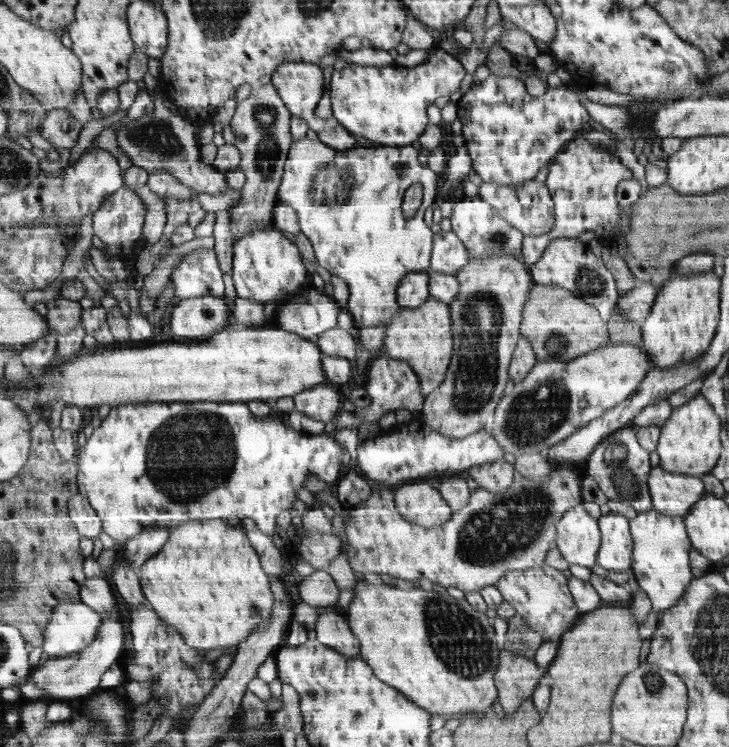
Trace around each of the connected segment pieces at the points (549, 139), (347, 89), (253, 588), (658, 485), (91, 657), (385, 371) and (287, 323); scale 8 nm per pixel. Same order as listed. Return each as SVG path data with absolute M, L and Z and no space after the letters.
M492 74L484 81L479 83L475 82L472 84L469 91L465 93L461 100L457 103L457 107L457 118L462 123L462 137L460 142L465 144L467 150L470 152L474 171L479 175L483 182L497 183L501 185L517 185L534 180L535 176L539 174L539 170L541 170L541 168L545 168L547 164L553 163L556 159L556 156L564 150L564 147L567 146L569 142L575 140L577 136L588 129L592 120L591 116L589 116L589 112L587 112L587 108L581 104L581 100L579 100L579 94L575 94L575 92L568 90L567 86L565 85L556 88L549 87L542 96L529 96L529 92L527 92L527 86L525 86L523 79L507 76L501 77Z
M436 50L413 68L390 65L383 67L349 65L334 71L330 80L332 113L337 122L355 135L378 146L413 146L429 126L429 106L435 100L458 92L467 76L457 55Z
M210 519L171 530L163 550L144 564L139 576L145 598L155 612L165 622L177 626L189 645L207 652L218 646L238 647L261 623L271 618L276 601L268 573L263 568L260 554L240 525L230 525L225 519Z
M659 466L652 468L647 483L652 509L669 517L685 517L707 493L699 478L667 472Z
M118 608L111 614L104 615L104 623L100 628L100 634L85 651L71 655L61 660L48 659L44 664L38 664L30 679L47 695L39 699L48 700L49 703L61 701L64 702L71 698L81 698L83 696L91 696L97 692L99 684L101 684L102 676L118 662L122 662L125 648L125 626L121 619Z
M389 356L375 357L374 360L370 361L366 375L368 382L365 389L372 402L365 410L355 410L359 419L378 421L387 412L396 412L399 408L410 410L415 417L421 417L427 396L423 395L421 379L415 373L415 369L409 365L409 362Z
M313 287L303 290L301 294L297 293L288 300L285 300L276 309L273 318L277 320L276 324L278 328L303 335L306 339L317 340L320 334L327 332L327 330L332 330L332 328L337 326L337 318L339 318L341 310L342 308L339 307L339 304L337 304L332 296L319 292L319 290Z

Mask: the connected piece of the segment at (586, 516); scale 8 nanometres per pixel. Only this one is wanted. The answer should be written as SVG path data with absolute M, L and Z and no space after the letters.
M581 504L571 508L558 525L556 545L569 564L595 566L602 546L599 520Z

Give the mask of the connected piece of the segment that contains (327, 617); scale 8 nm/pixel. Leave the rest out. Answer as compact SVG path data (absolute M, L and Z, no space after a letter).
M319 607L315 638L349 658L361 653L361 642L349 626L346 613L333 607Z

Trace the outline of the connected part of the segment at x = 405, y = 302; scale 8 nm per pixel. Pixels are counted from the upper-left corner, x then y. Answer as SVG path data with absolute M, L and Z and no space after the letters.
M429 271L409 273L401 280L397 290L397 298L402 307L415 308L425 304L431 296L431 279Z

